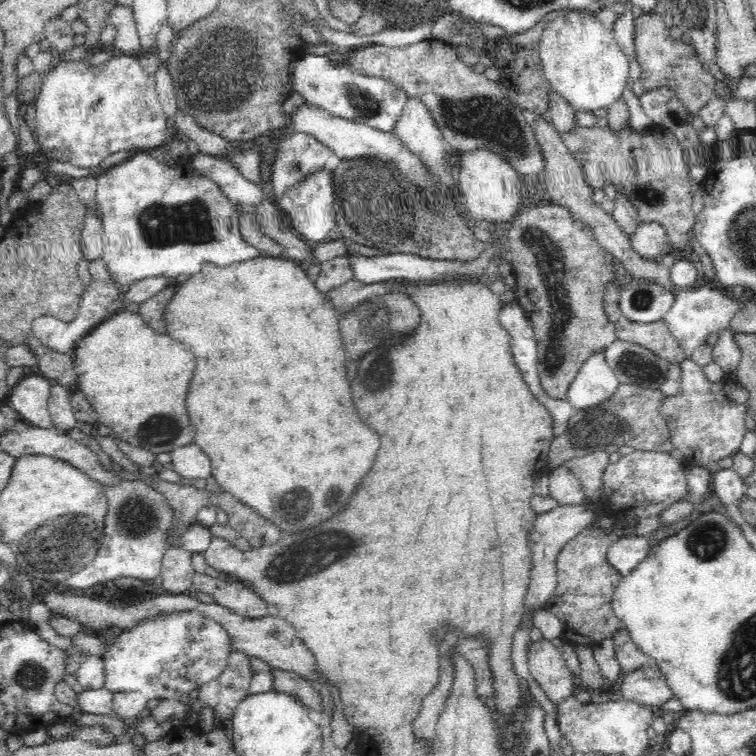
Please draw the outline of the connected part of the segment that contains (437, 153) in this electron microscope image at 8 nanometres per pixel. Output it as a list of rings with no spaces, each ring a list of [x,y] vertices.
[[[407,98],[401,117],[391,132],[401,138],[406,149],[421,157],[422,162],[434,170],[446,185],[455,186],[455,172],[447,168],[445,161],[445,153],[451,147],[444,141],[429,108],[419,98]]]

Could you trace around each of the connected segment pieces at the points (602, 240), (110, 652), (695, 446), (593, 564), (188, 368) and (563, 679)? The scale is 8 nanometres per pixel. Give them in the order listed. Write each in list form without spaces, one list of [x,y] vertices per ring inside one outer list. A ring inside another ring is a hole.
[[[538,117],[533,128],[536,141],[542,149],[542,156],[544,156],[544,177],[546,180],[543,181],[543,192],[547,195],[546,200],[554,205],[568,208],[574,219],[584,223],[586,227],[590,227],[598,243],[608,250],[616,260],[620,260],[634,279],[658,284],[675,296],[682,288],[674,287],[674,283],[670,279],[670,270],[660,261],[644,260],[639,254],[636,254],[630,244],[630,238],[619,227],[613,216],[607,214],[600,205],[592,203],[593,188],[586,184],[582,165],[570,154],[554,125],[544,117]]]
[[[170,612],[158,614],[158,618],[150,618],[140,622],[138,626],[132,626],[132,630],[124,629],[121,632],[114,632],[108,639],[109,645],[103,655],[104,662],[104,689],[110,693],[140,693],[149,699],[170,699],[188,702],[190,692],[199,692],[198,688],[217,679],[225,670],[226,663],[229,663],[230,655],[234,649],[230,646],[230,637],[224,628],[210,620],[200,612]]]
[[[691,358],[684,359],[679,365],[682,392],[674,398],[662,398],[657,410],[666,421],[666,428],[674,446],[674,453],[688,459],[695,459],[694,464],[708,468],[711,474],[718,471],[720,462],[739,451],[744,438],[744,416],[746,408],[750,408],[749,391],[738,386],[732,378],[722,378],[712,384],[706,380],[702,367]]]
[[[590,526],[567,542],[559,552],[556,562],[557,584],[554,594],[544,606],[562,622],[564,636],[572,632],[578,636],[590,636],[590,642],[600,643],[604,639],[612,639],[617,631],[625,628],[622,620],[619,620],[612,610],[614,590],[625,576],[618,574],[618,571],[606,562],[611,540],[608,533]]]
[[[125,310],[113,312],[83,336],[70,356],[78,375],[76,385],[98,416],[97,427],[155,455],[163,451],[172,452],[176,446],[192,444],[194,430],[190,428],[190,416],[186,416],[186,388],[190,388],[194,356],[182,350],[184,346],[174,342],[170,336],[154,334],[152,327],[138,313]]]
[[[548,640],[529,647],[528,666],[532,678],[552,702],[558,704],[576,693],[577,679],[566,666],[562,652]]]

